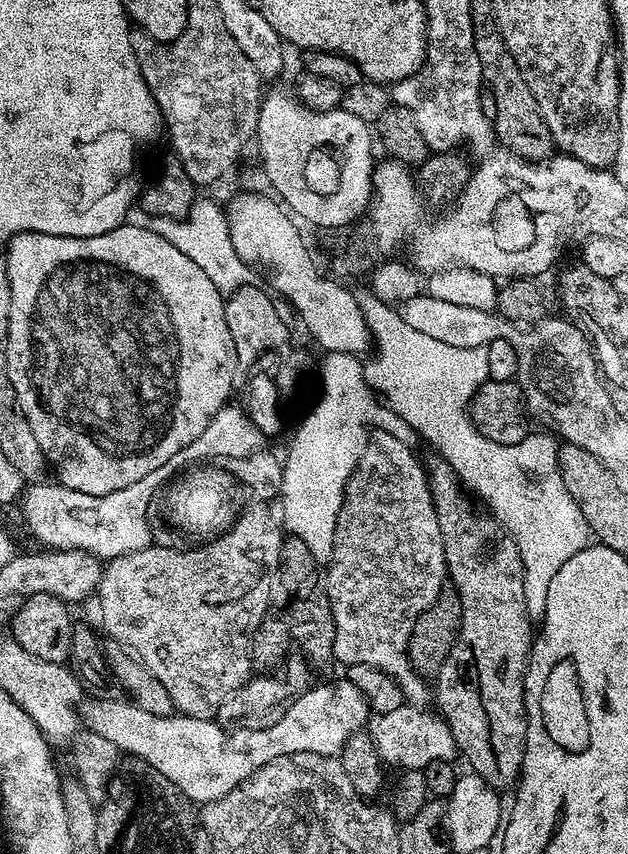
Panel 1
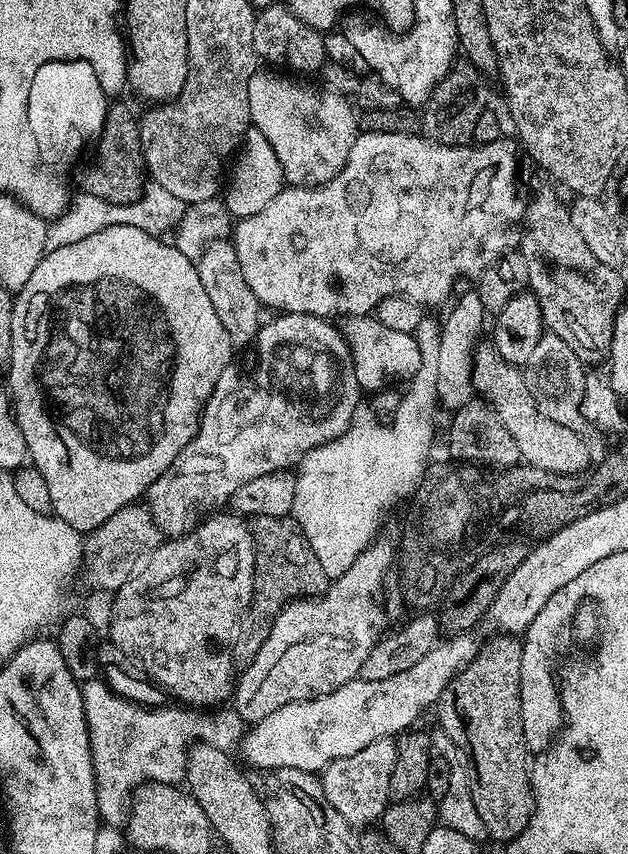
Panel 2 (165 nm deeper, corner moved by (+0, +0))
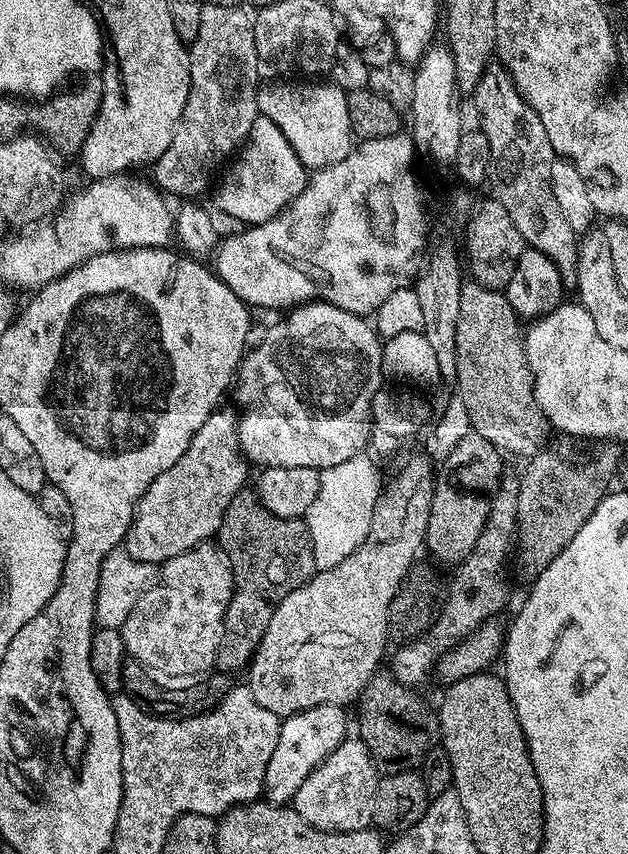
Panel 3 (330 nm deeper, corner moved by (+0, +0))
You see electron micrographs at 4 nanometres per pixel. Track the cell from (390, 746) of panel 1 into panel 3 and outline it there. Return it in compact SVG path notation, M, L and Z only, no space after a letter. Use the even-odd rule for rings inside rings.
M346 738L298 786L290 801L310 826L324 832L353 832L373 823L374 794L378 779L377 761L359 738Z

